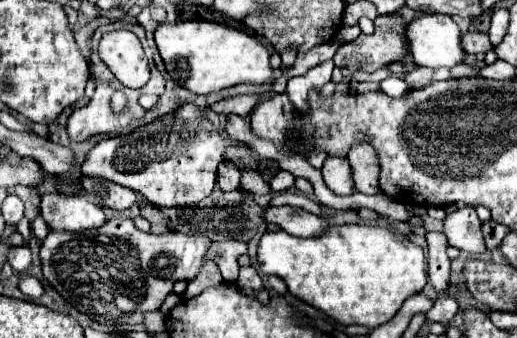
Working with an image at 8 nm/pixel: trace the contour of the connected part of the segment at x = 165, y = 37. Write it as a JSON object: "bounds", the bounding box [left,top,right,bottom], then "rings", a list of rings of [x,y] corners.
{"bounds":[154,21,274,95],"rings":[[[210,21],[164,23],[156,29],[154,39],[168,75],[196,95],[210,95],[240,83],[266,85],[274,79],[268,49],[238,29]]]}

